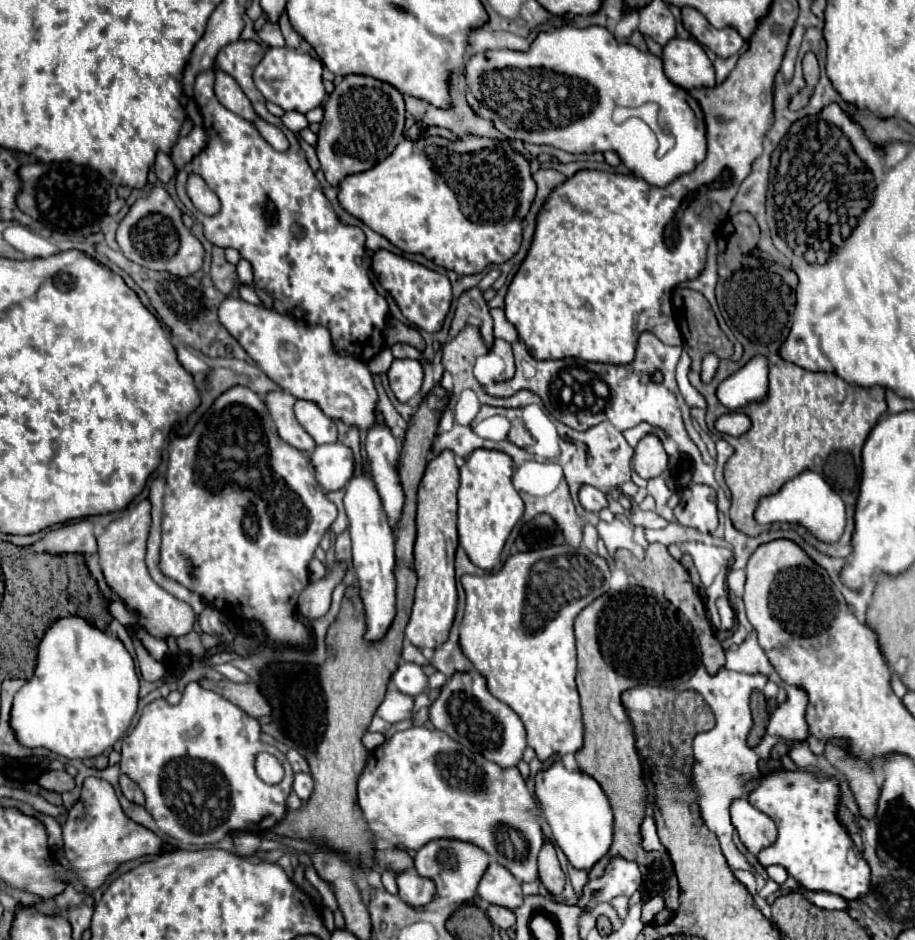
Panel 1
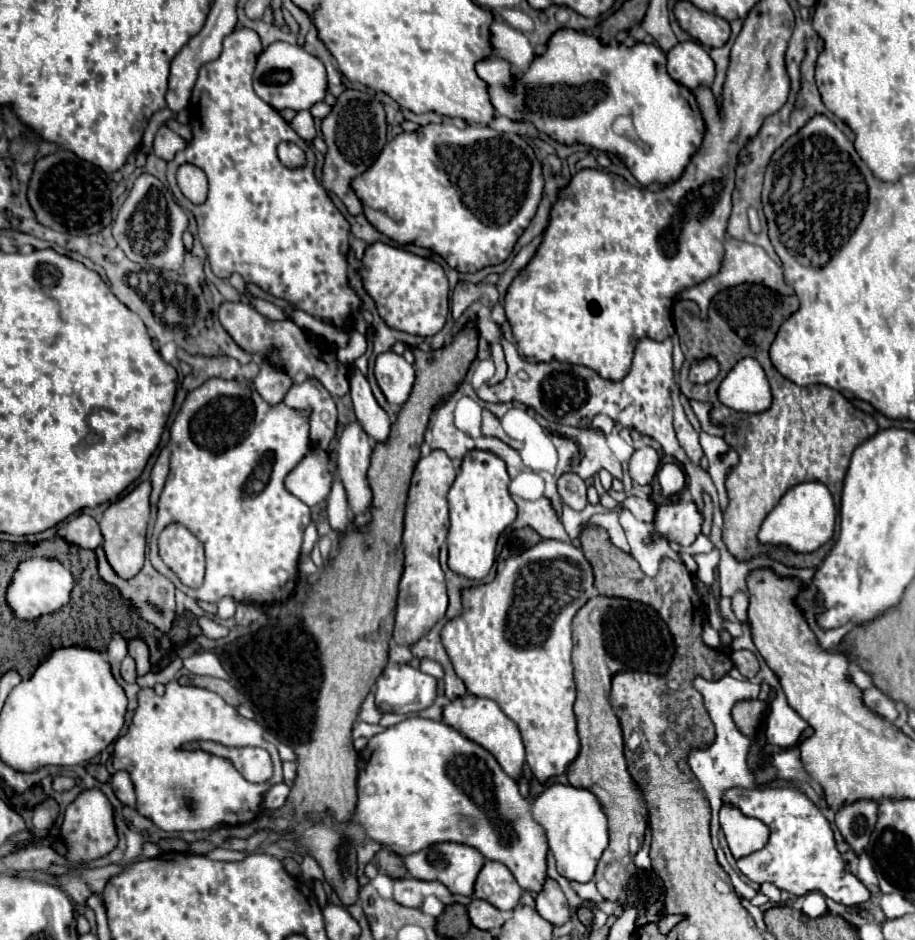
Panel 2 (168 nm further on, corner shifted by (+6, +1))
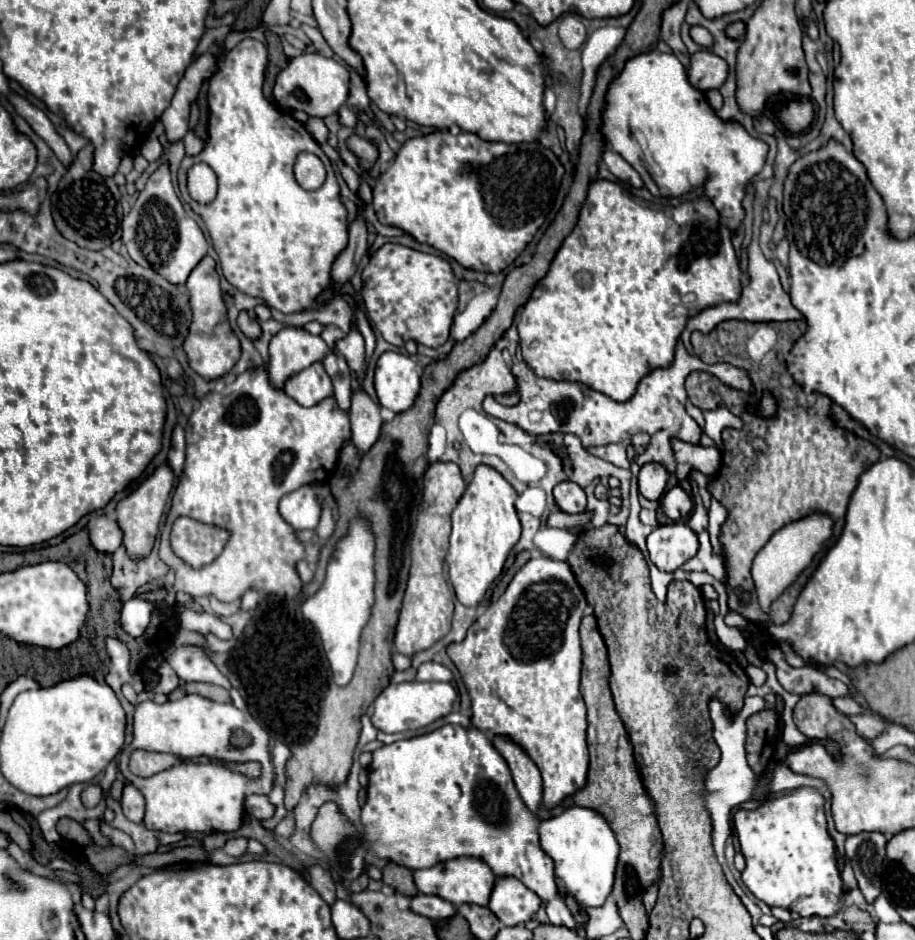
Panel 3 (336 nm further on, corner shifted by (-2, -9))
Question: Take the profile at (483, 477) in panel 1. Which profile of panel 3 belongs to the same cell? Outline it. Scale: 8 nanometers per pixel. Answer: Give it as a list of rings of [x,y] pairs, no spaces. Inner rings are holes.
[[[480,464],[464,496],[452,512],[452,534],[446,564],[456,598],[464,606],[478,606],[490,584],[500,576],[504,562],[520,538],[520,520],[514,508],[516,490],[490,466]]]

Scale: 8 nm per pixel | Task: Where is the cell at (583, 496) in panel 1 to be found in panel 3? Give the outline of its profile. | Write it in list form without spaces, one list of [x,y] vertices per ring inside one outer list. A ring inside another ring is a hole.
[[[560,482],[554,486],[554,498],[558,502],[558,508],[568,514],[580,514],[586,506],[586,494],[584,490],[574,482]]]

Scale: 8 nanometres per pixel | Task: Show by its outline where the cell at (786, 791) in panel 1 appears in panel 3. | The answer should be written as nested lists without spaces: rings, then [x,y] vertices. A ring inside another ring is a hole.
[[[796,788],[756,810],[738,810],[734,828],[746,858],[742,882],[758,900],[770,908],[786,908],[800,916],[828,918],[838,912],[842,878],[836,846],[826,830],[824,796],[816,788]]]

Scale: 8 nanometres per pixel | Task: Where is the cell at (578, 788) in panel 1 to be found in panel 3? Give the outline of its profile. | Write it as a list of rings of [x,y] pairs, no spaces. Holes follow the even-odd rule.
[[[568,808],[560,816],[540,822],[540,848],[554,860],[554,872],[584,908],[600,908],[614,886],[618,842],[608,822],[590,808]]]

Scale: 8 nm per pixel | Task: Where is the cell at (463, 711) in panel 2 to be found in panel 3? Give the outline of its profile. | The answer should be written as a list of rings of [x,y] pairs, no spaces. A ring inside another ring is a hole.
[[[494,736],[492,742],[496,750],[502,754],[502,758],[508,762],[522,802],[530,812],[536,814],[542,802],[542,778],[536,764],[526,756],[526,752],[518,744],[502,736]]]

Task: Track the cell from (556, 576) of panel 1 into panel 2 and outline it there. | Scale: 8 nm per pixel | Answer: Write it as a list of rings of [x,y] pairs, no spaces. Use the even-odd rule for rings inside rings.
[[[540,540],[520,556],[510,556],[492,582],[464,588],[462,614],[448,620],[442,630],[442,644],[468,692],[494,700],[520,728],[522,742],[526,746],[526,762],[540,782],[562,774],[580,750],[577,722],[572,710],[576,688],[570,662],[573,650],[570,622],[574,614],[596,594],[598,590],[594,586],[592,564],[578,546],[560,540]]]

